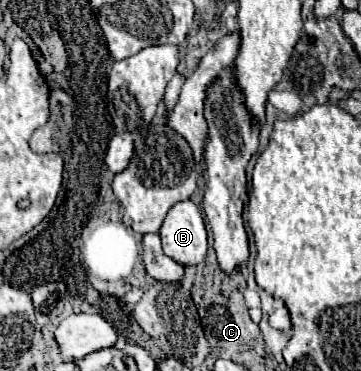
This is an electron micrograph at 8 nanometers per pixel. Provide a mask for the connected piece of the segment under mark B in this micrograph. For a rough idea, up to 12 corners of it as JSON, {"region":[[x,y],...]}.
{"region":[[177,202],[161,226],[163,252],[183,266],[207,256],[201,210]]}

